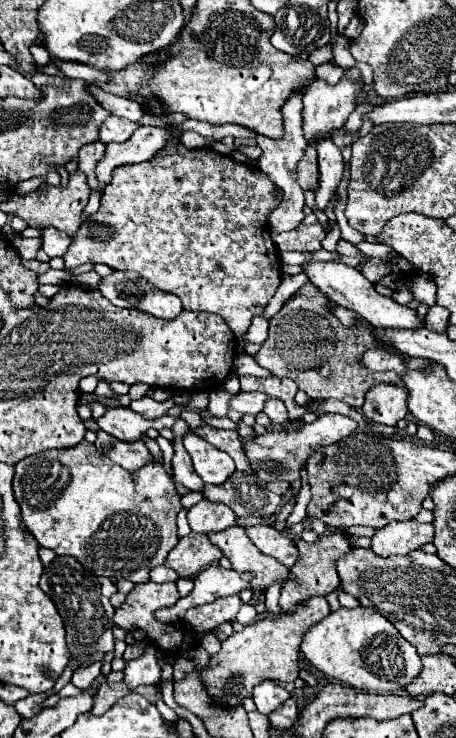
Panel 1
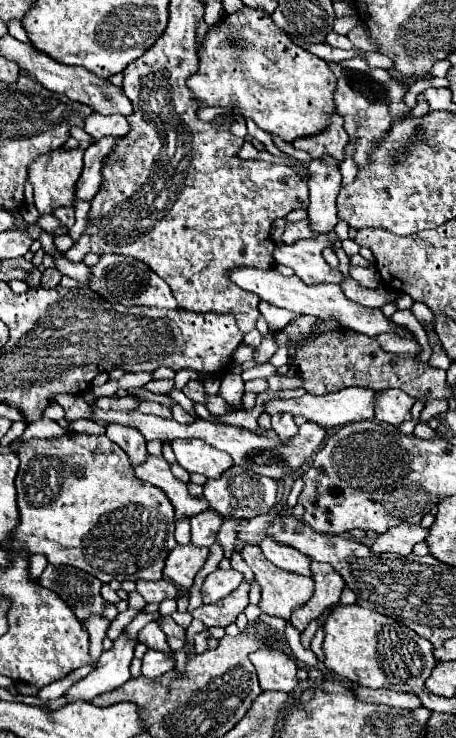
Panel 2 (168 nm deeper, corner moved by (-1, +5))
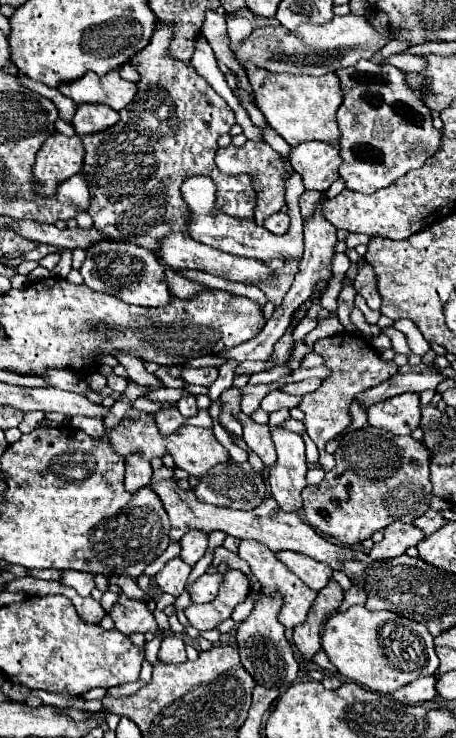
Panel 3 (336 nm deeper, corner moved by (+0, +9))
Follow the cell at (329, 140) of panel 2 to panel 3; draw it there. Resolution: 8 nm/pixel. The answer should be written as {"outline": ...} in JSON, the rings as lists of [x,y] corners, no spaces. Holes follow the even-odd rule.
{"outline":[[[300,142],[298,146],[292,146],[290,162],[292,162],[294,170],[302,174],[304,186],[308,190],[326,192],[332,186],[332,182],[338,178],[338,168],[342,166],[340,146],[338,144],[334,146],[334,144],[328,144],[328,142]]]}

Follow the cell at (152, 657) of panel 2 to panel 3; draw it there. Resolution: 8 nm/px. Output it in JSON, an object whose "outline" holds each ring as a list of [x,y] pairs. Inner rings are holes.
{"outline":[[[164,636],[160,652],[158,652],[158,660],[164,662],[164,664],[168,664],[168,662],[172,662],[172,664],[184,662],[186,660],[186,650],[184,650],[182,638],[178,638],[178,636]]]}

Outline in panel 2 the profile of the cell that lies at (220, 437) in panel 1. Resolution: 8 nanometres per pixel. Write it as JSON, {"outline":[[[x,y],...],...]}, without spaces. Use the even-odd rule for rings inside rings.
{"outline":[[[173,388],[169,394],[167,394],[175,404],[179,404],[179,406],[183,406],[187,412],[191,412],[195,418],[197,418],[197,414],[195,414],[195,410],[193,410],[193,402],[179,390],[179,388]]]}

